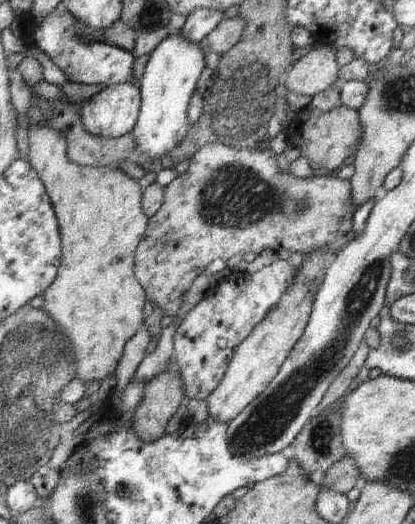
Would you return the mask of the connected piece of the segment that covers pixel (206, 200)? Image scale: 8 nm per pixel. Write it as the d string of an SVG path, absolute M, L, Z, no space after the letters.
M222 143L205 144L198 151L192 155L190 159L190 165L182 174L179 174L167 187L164 188L164 200L161 207L157 210L157 213L148 218L148 226L144 238L139 242L136 249L136 256L134 259L134 274L137 281L144 289L147 301L150 301L153 305L157 305L161 309L164 316L175 317L179 313L179 308L185 300L185 293L196 277L199 277L205 268L211 261L220 257L223 261L227 261L236 255L244 255L245 253L255 253L259 255L261 251L265 249L274 249L277 253L281 249L285 248L285 251L297 251L301 255L307 255L308 253L321 250L323 253L328 251L331 253L338 253L341 247L345 247L349 241L355 238L353 227L352 211L352 197L351 197L351 184L349 180L342 180L337 175L333 176L317 176L312 175L308 178L298 178L291 174L289 171L281 171L276 162L276 156L271 148L265 148L260 150L250 149L237 149L231 146L226 146Z

